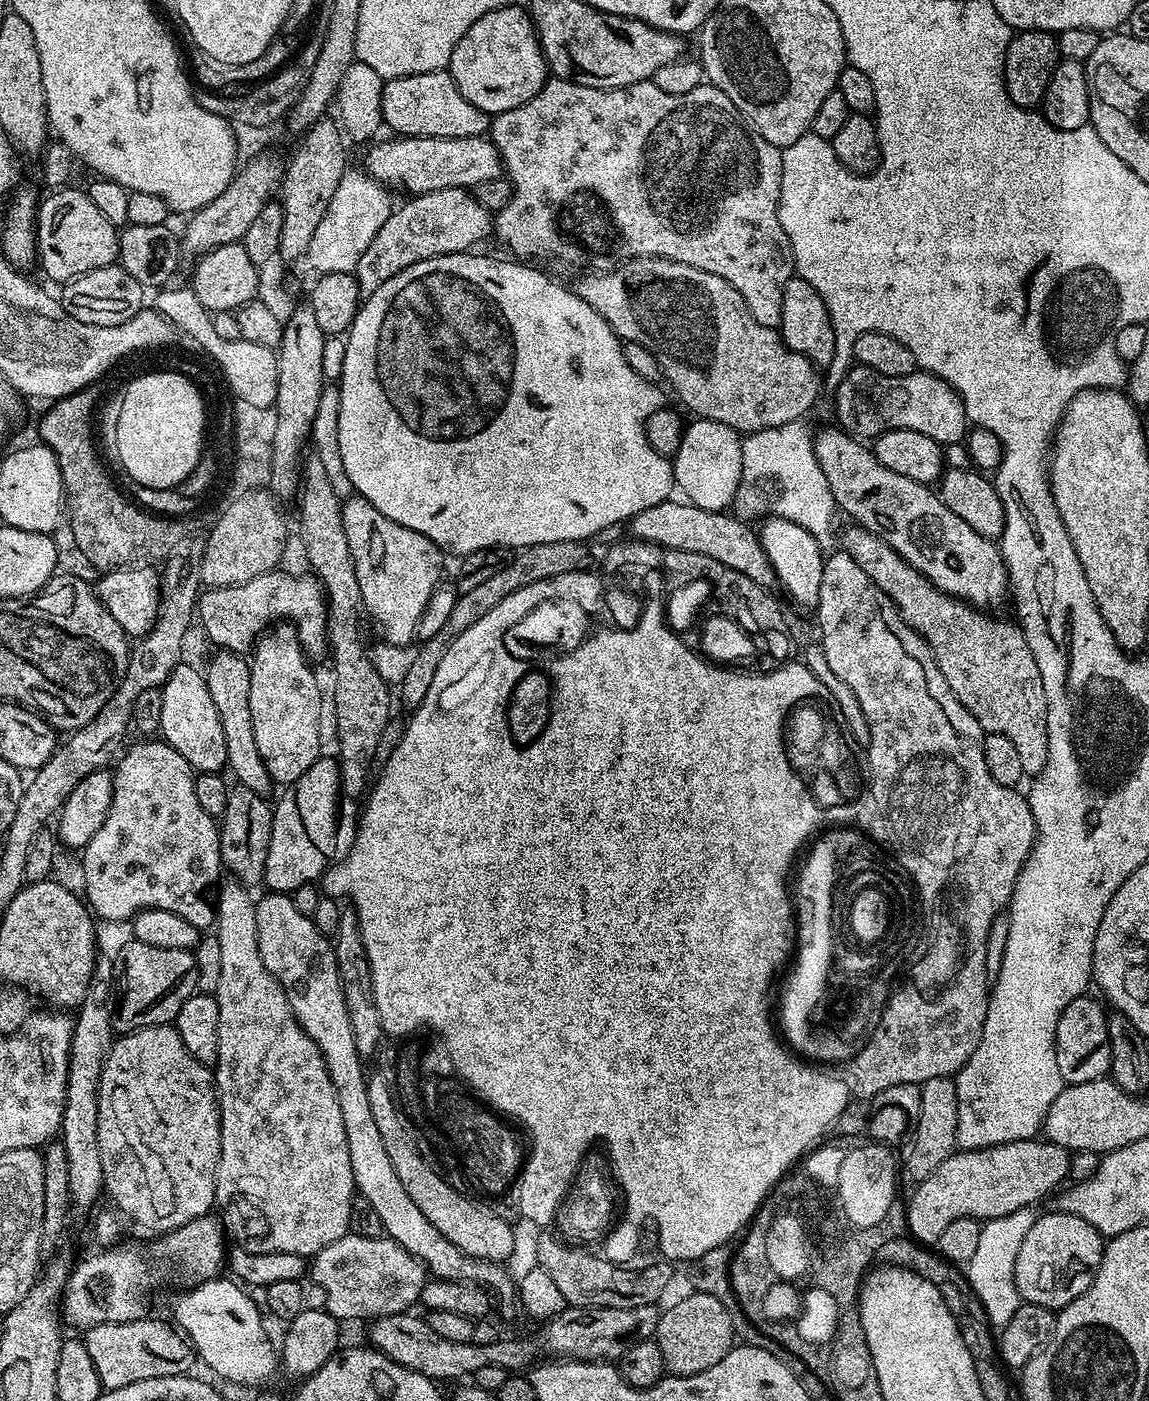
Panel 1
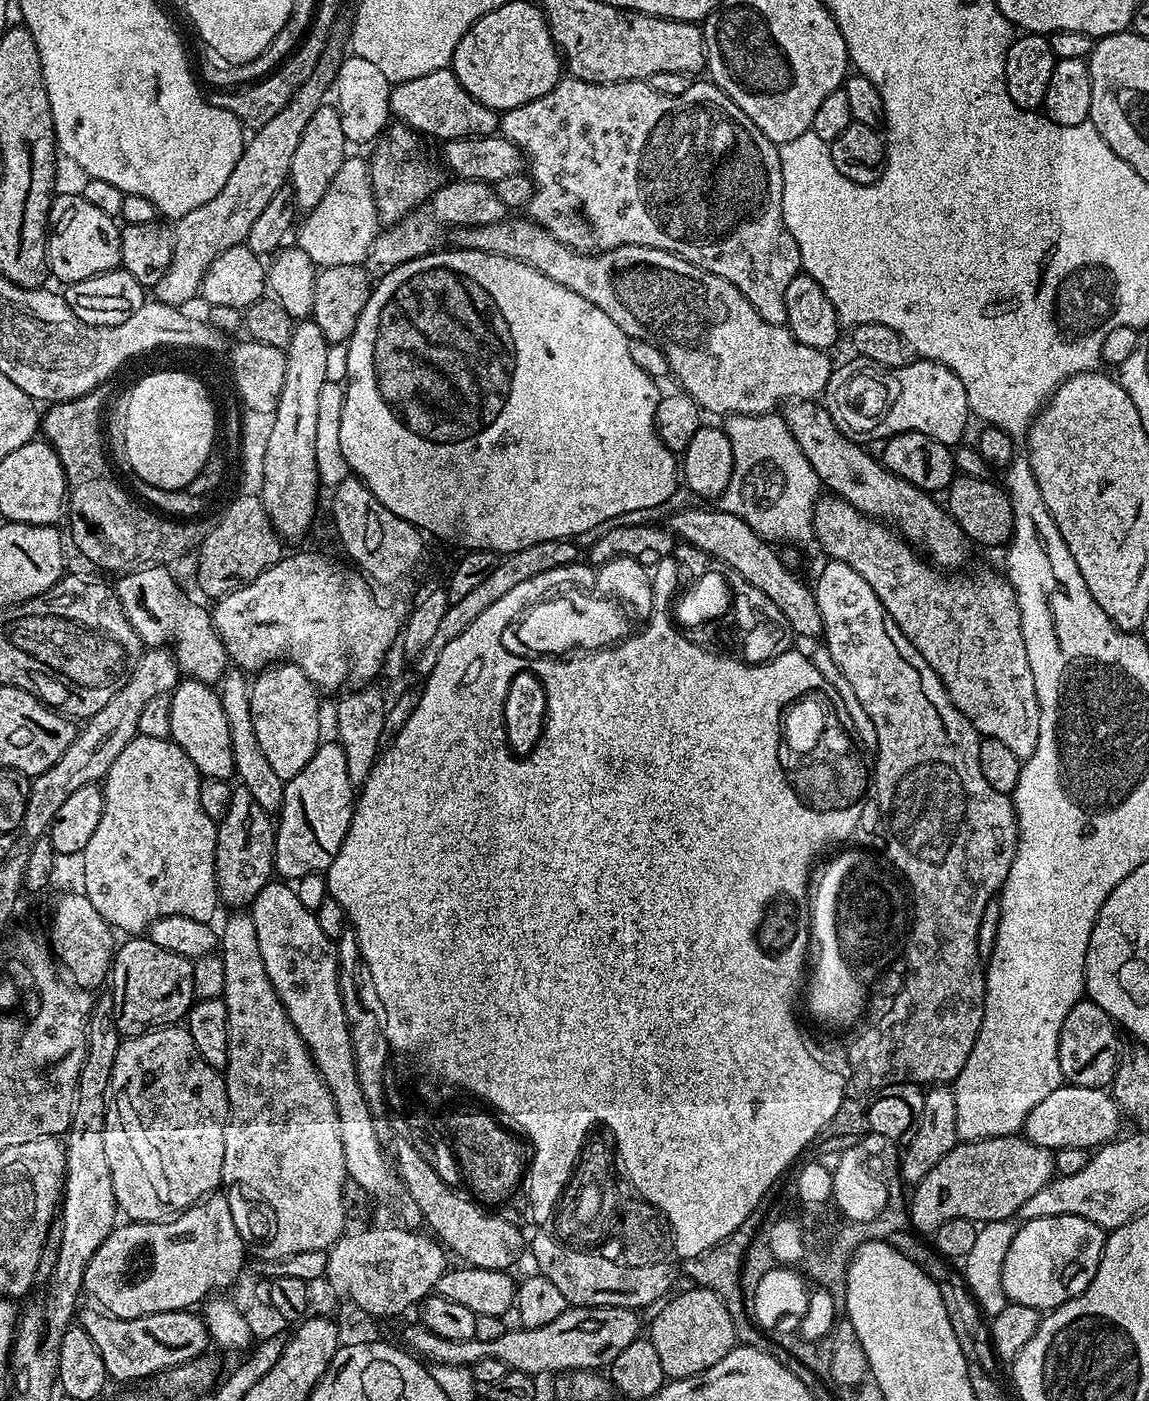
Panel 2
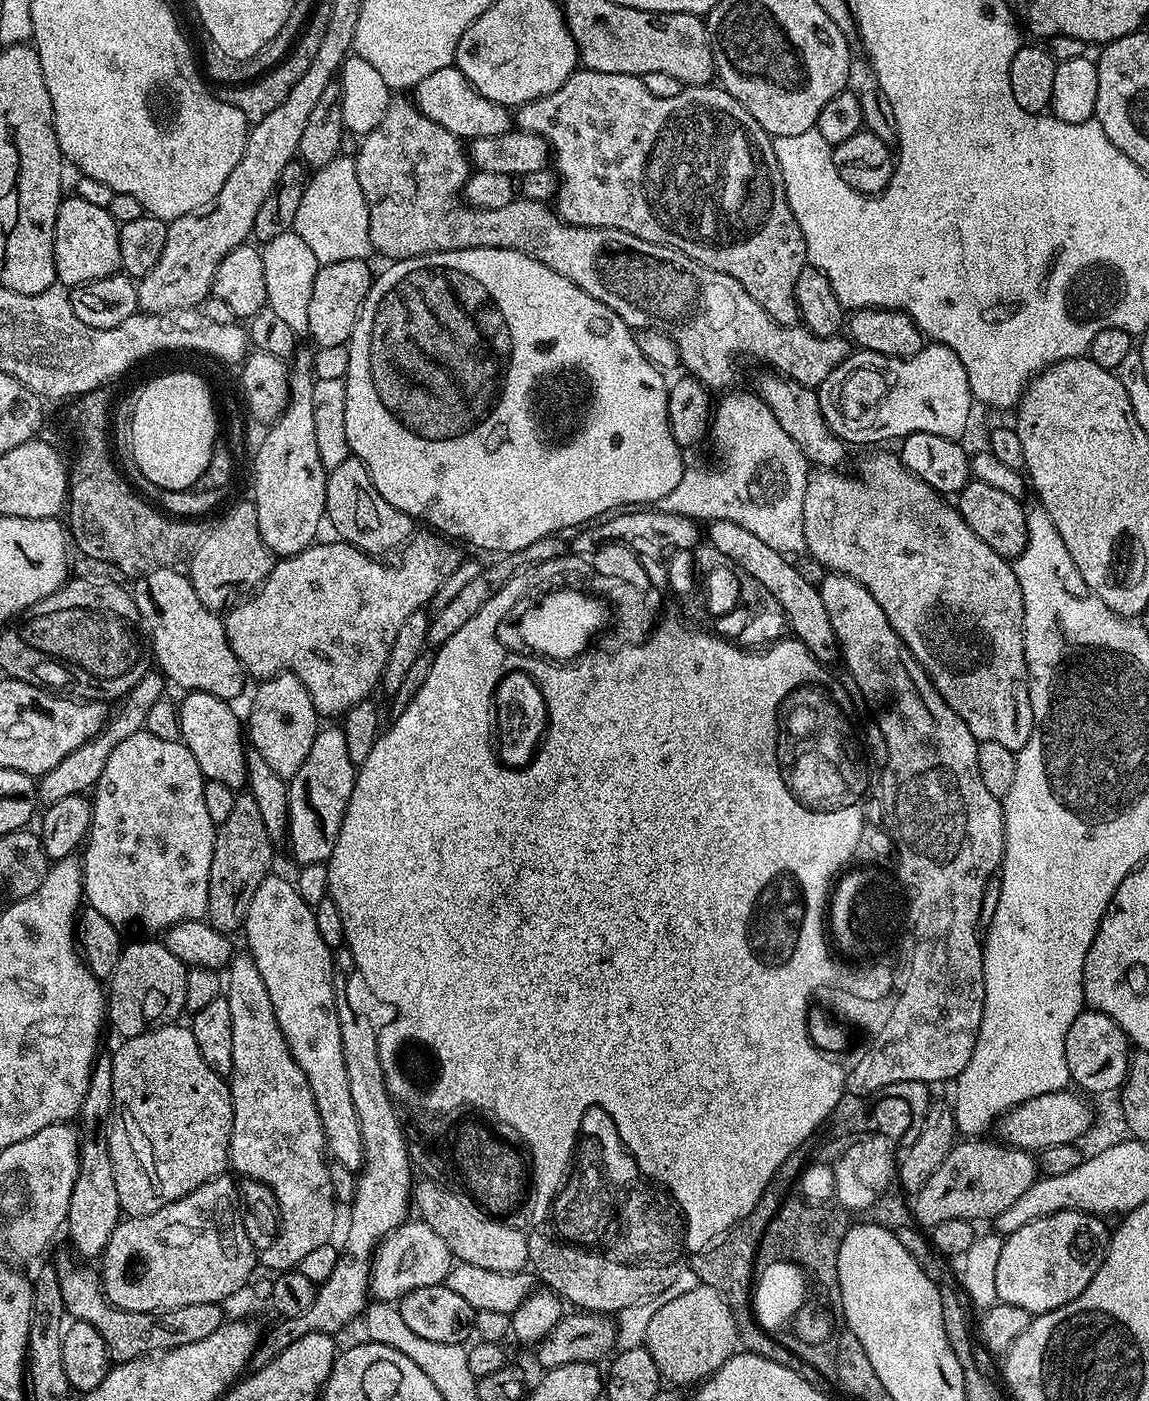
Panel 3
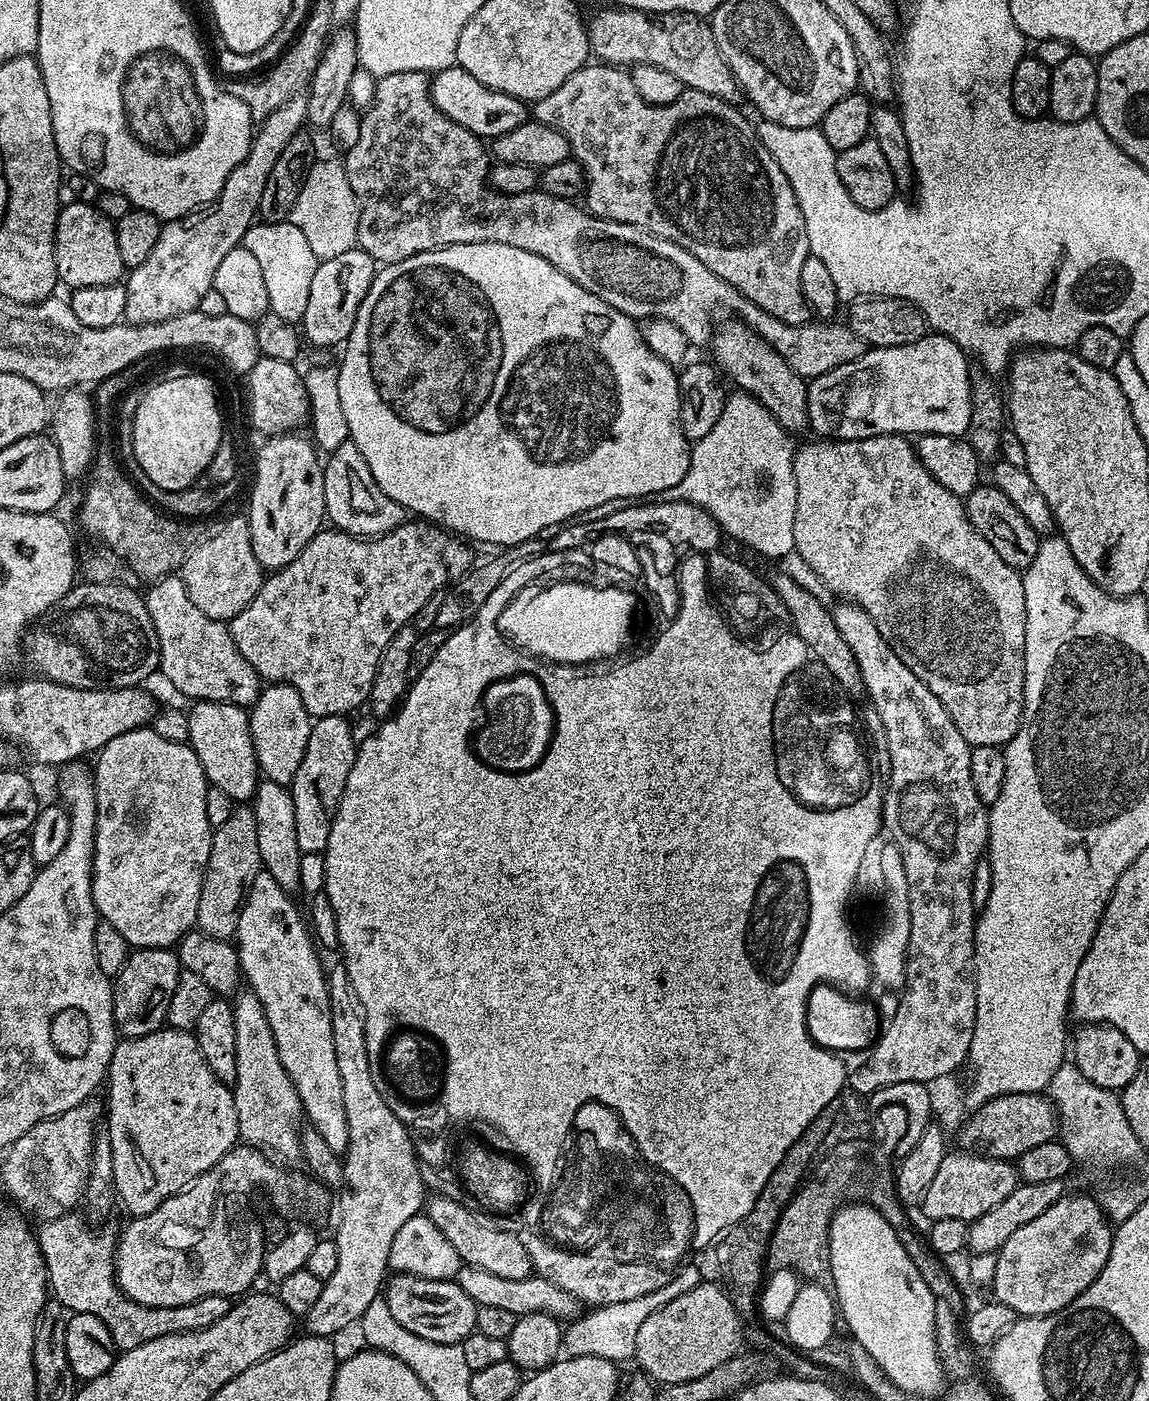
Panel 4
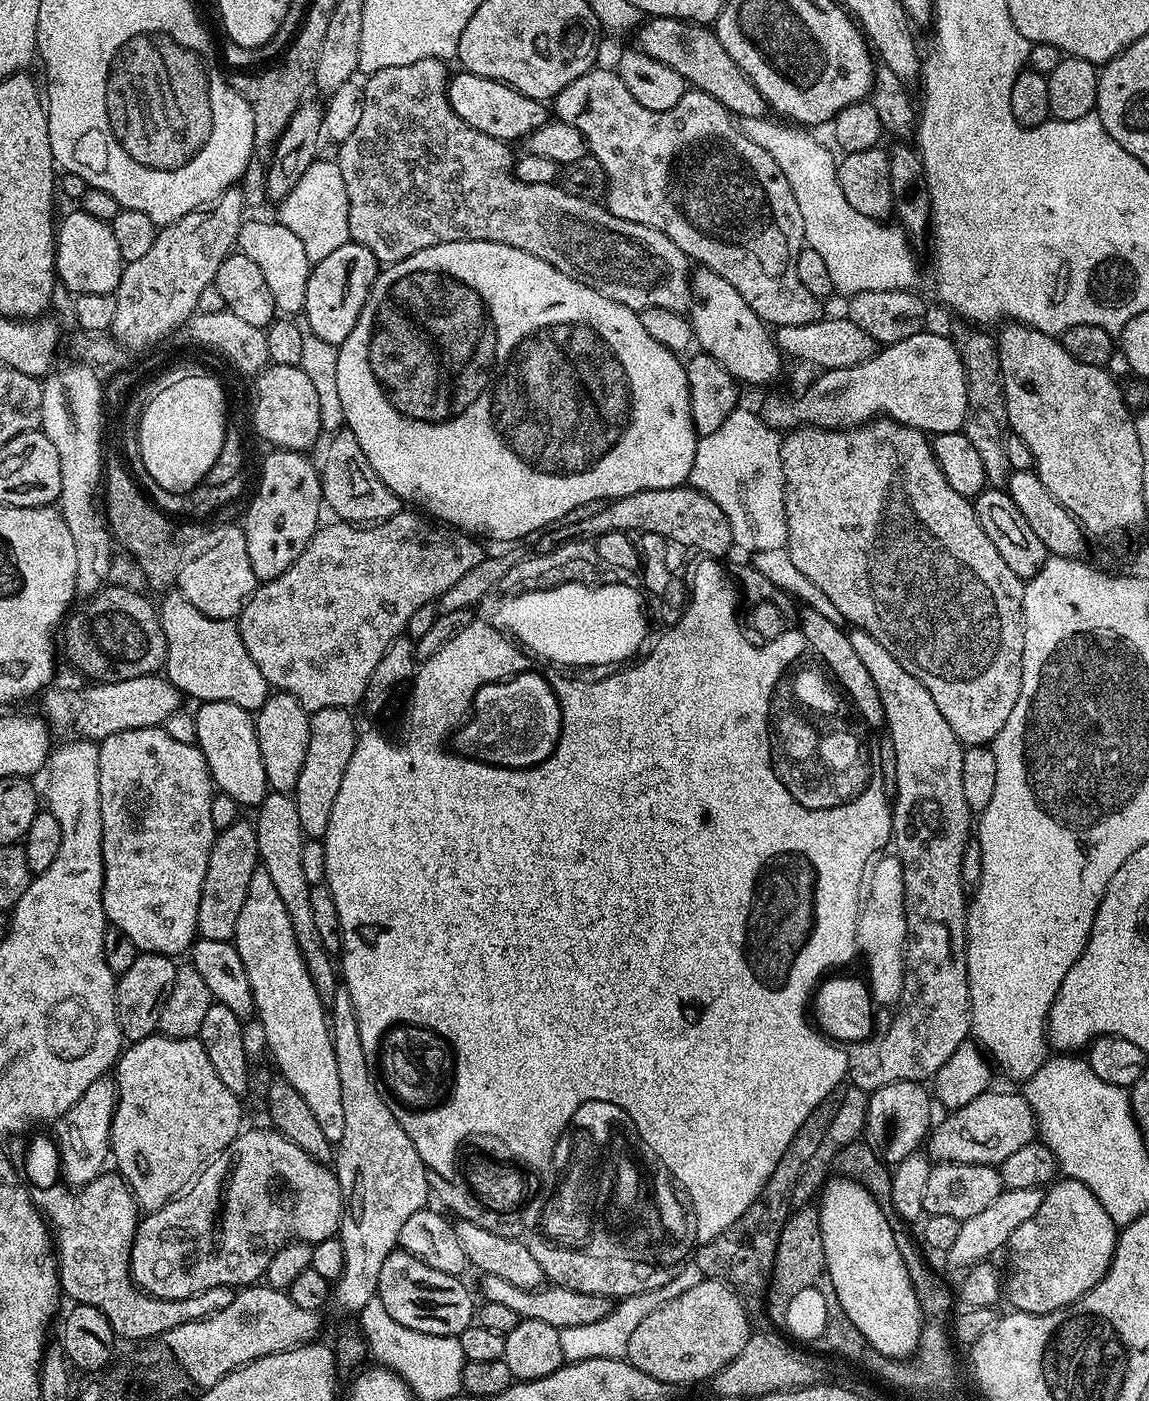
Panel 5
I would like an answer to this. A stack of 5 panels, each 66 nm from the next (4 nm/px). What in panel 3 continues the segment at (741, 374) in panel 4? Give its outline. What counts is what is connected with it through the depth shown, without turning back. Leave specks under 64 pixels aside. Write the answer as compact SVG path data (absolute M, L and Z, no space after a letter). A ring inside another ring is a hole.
M768 374L754 385L754 391L766 406L770 406L770 414L778 418L778 426L790 434L790 439L798 450L806 457L809 465L820 468L836 468L844 458L846 444L835 436L826 424L819 409L819 398L816 388L808 388L805 384L799 384L789 380L787 376Z

